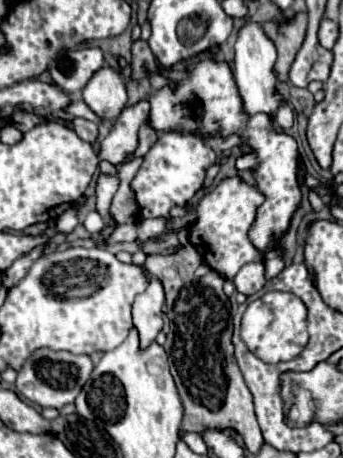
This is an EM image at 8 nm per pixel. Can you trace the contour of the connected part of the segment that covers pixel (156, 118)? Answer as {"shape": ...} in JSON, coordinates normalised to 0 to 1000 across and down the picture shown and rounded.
{"shape":[[[589,127],[566,144],[542,148],[542,166],[507,188],[478,188],[431,210],[437,249],[431,271],[455,288],[501,288],[531,284],[536,293],[566,297],[676,297],[694,293],[711,314],[723,314],[729,332],[706,332],[688,345],[694,371],[735,371],[746,410],[770,424],[770,441],[746,459],[746,480],[723,507],[729,528],[752,550],[770,555],[770,603],[776,611],[799,607],[828,590],[828,537],[822,520],[845,498],[845,480],[857,463],[875,454],[880,419],[869,402],[869,319],[851,297],[834,288],[805,288],[799,262],[787,249],[723,253],[706,231],[706,214],[665,135],[641,135],[624,127]]]}

